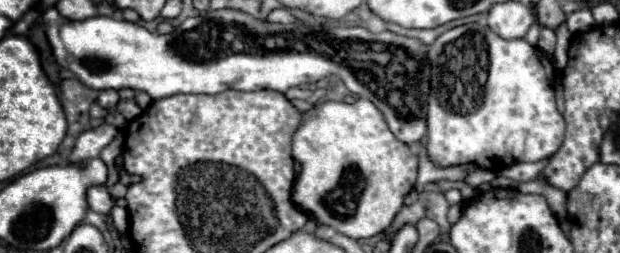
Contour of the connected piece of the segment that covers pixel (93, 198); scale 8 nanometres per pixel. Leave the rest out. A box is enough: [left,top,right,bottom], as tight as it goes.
[86,184,114,214]

